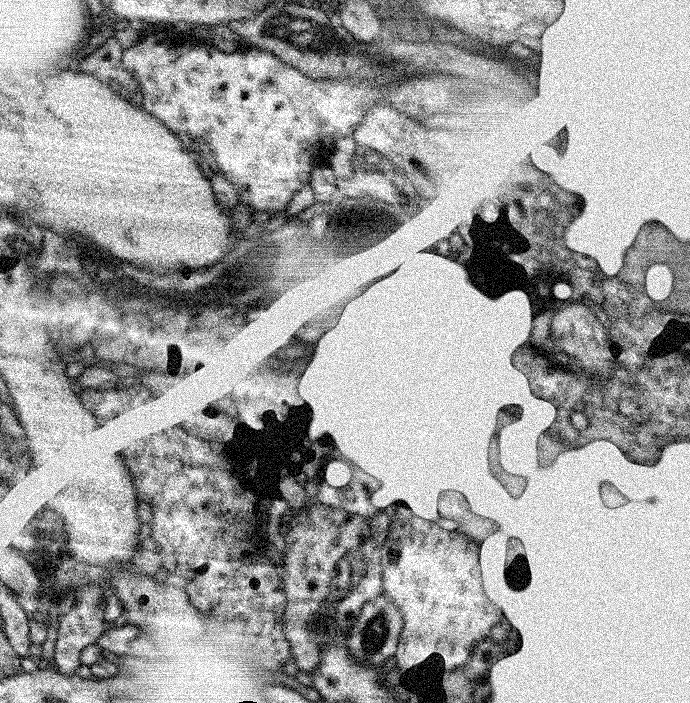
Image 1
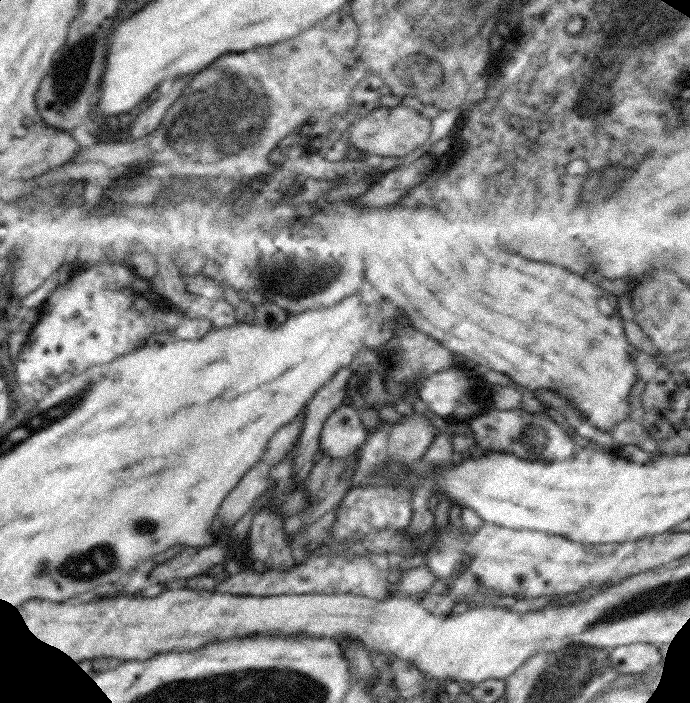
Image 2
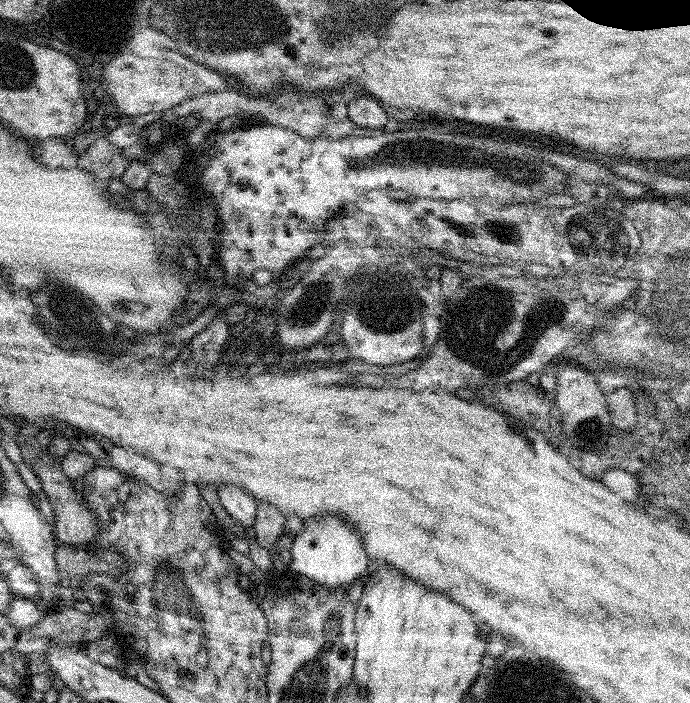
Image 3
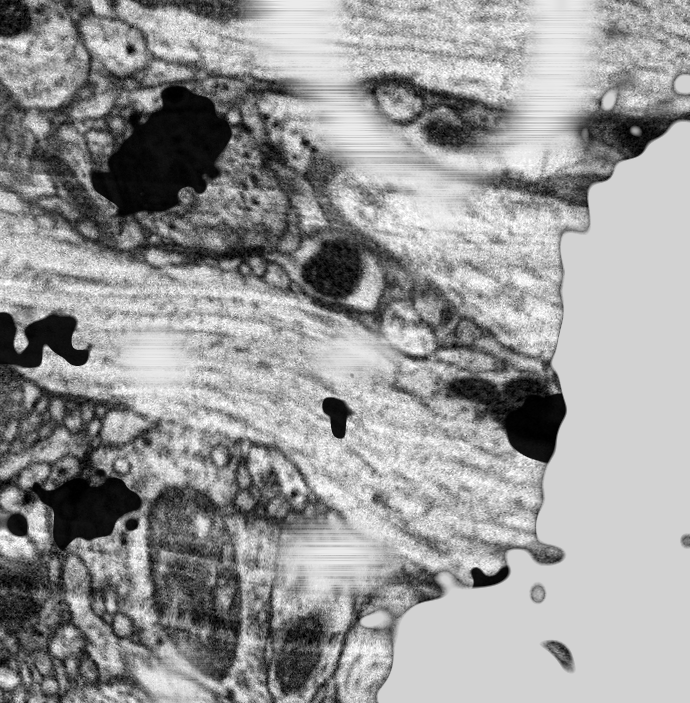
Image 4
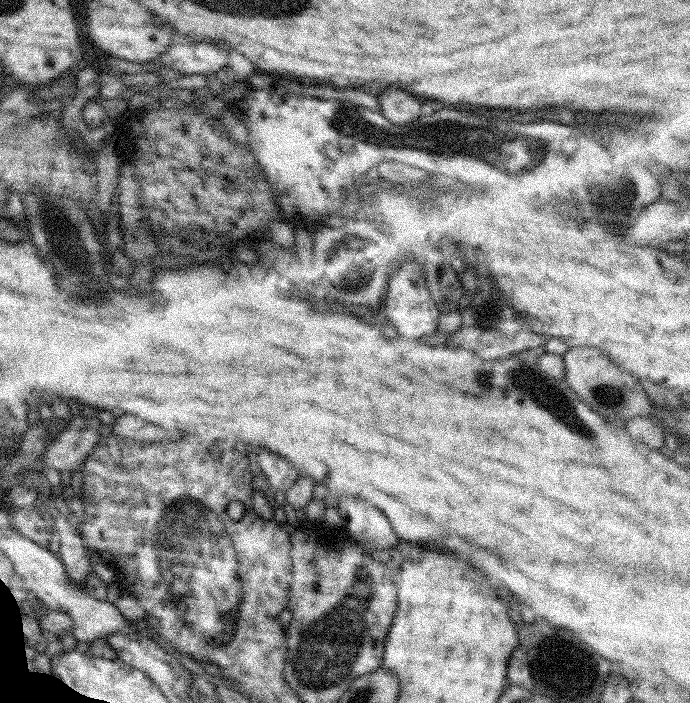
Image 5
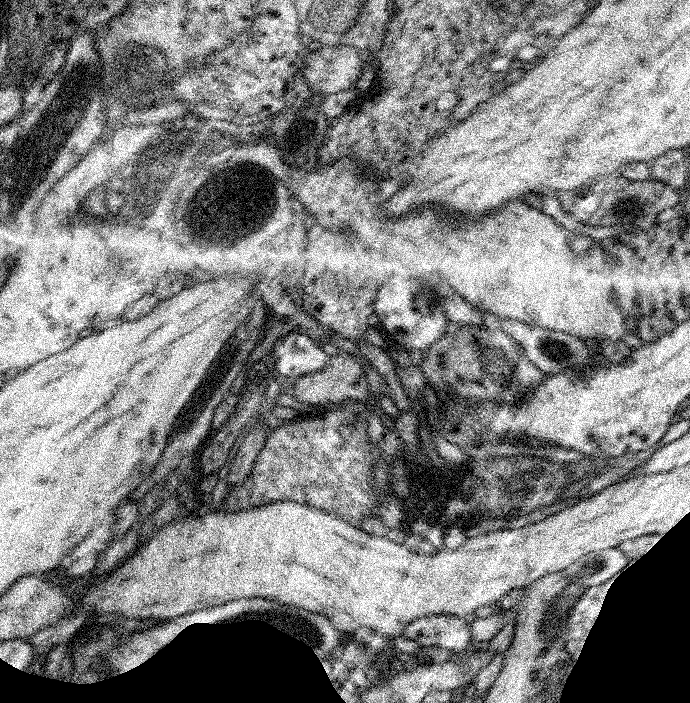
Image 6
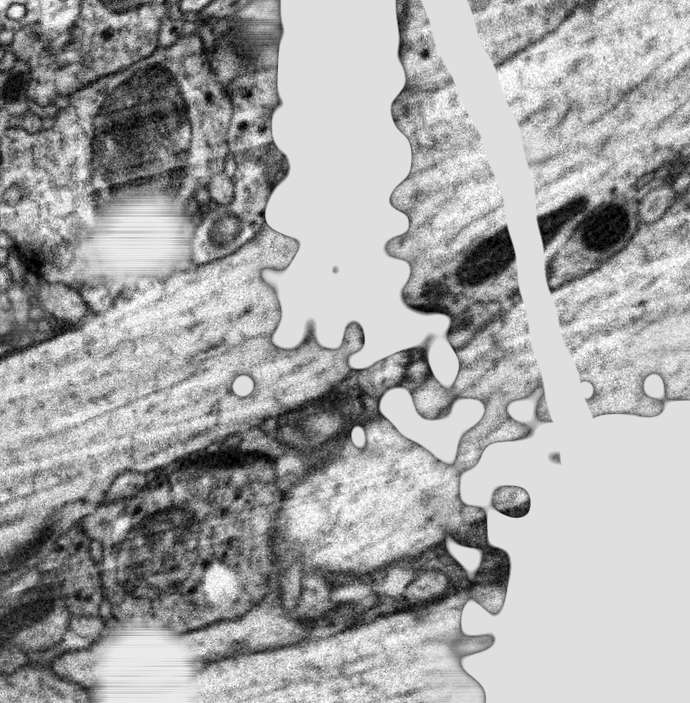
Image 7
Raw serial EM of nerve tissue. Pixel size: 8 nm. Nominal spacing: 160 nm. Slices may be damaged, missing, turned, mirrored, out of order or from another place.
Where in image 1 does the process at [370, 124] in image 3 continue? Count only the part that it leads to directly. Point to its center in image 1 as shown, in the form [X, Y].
[357, 16]

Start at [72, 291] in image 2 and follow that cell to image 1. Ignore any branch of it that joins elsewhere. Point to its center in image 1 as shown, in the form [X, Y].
[268, 127]

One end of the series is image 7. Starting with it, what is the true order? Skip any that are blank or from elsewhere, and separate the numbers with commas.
7, 4, 5, 3, 1, 6, 2

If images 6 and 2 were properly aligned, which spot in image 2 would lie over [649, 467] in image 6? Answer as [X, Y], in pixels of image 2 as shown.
[650, 572]

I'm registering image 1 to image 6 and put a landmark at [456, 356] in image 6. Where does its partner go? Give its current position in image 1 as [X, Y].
[346, 525]

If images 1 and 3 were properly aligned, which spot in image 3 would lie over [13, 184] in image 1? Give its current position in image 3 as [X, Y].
[5, 267]

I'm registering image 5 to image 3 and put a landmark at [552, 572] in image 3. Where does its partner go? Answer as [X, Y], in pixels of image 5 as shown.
[574, 526]

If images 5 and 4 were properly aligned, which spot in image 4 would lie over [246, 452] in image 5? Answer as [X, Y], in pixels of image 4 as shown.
[239, 438]

